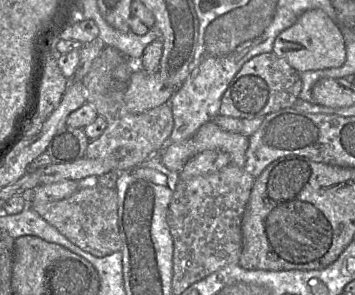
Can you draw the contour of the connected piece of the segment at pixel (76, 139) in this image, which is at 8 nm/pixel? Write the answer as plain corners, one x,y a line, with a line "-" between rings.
65,125
53,136
45,152
53,164
70,163
85,156
89,142
83,129

